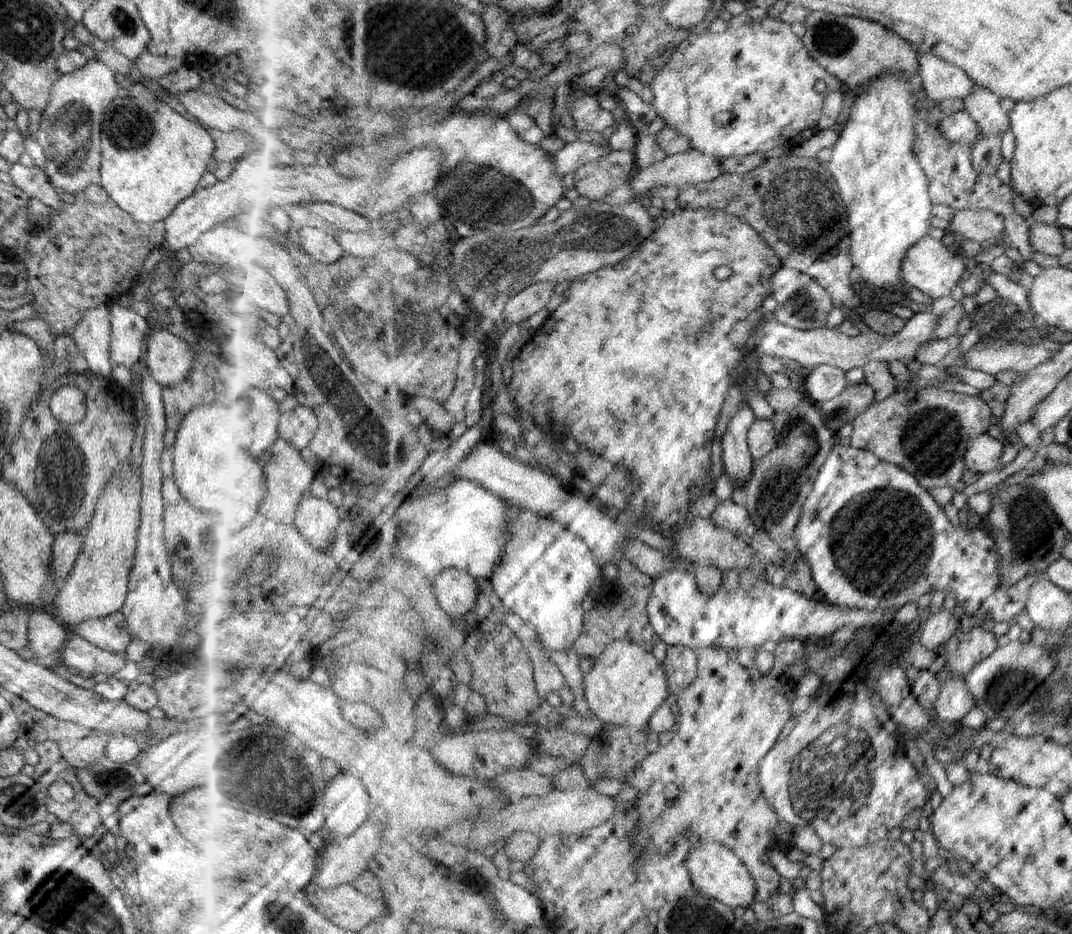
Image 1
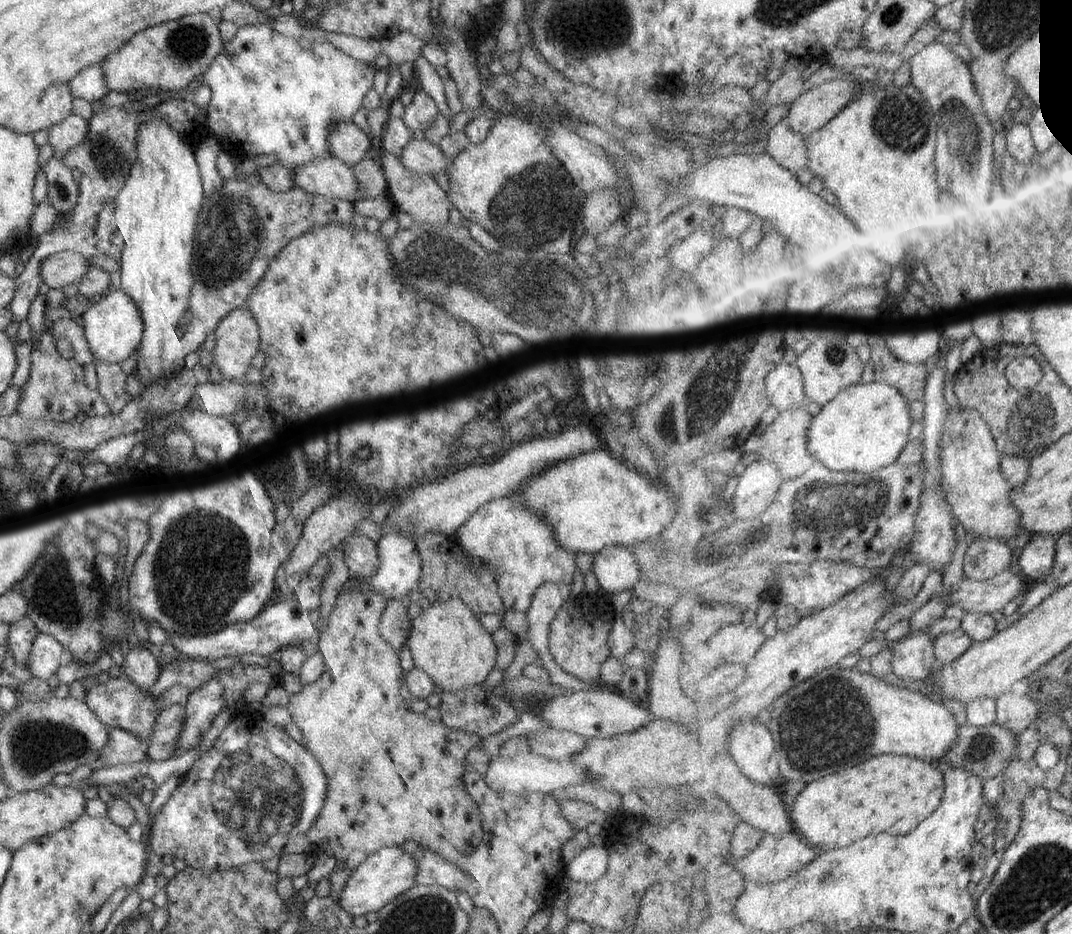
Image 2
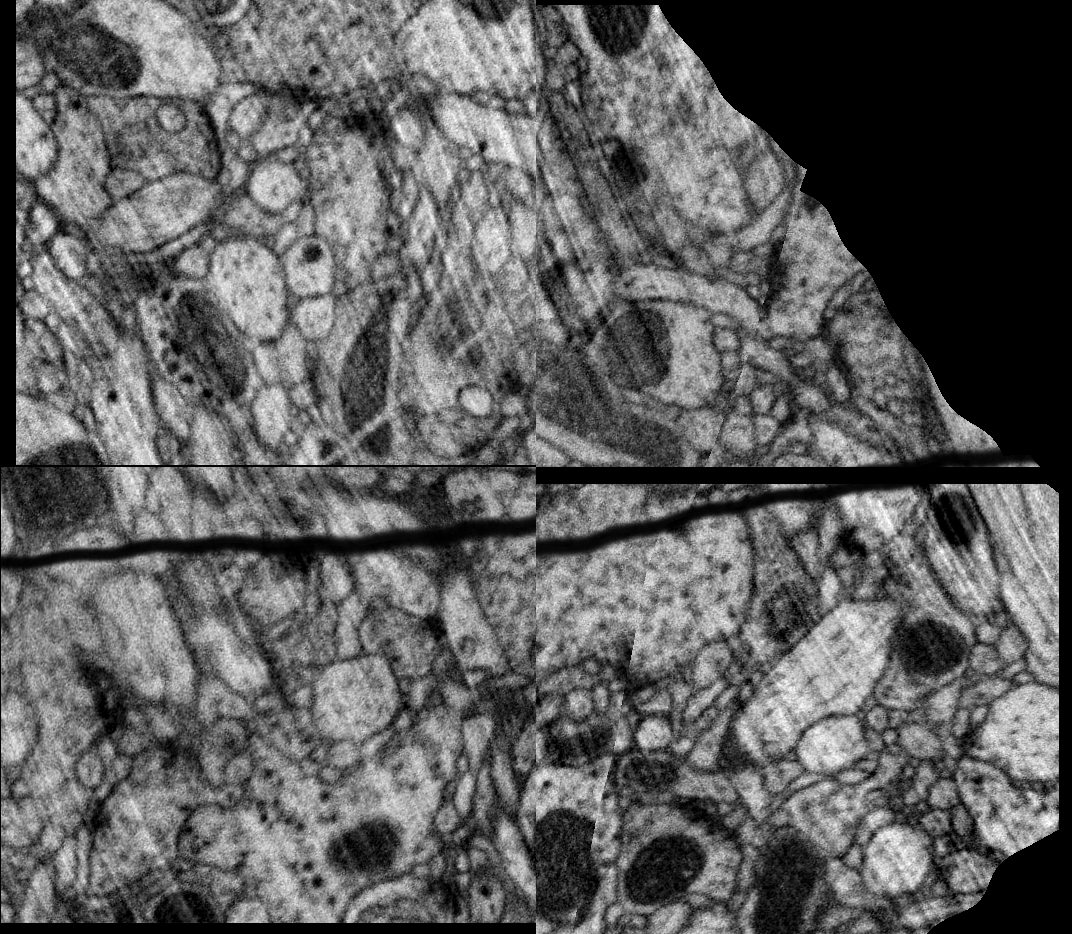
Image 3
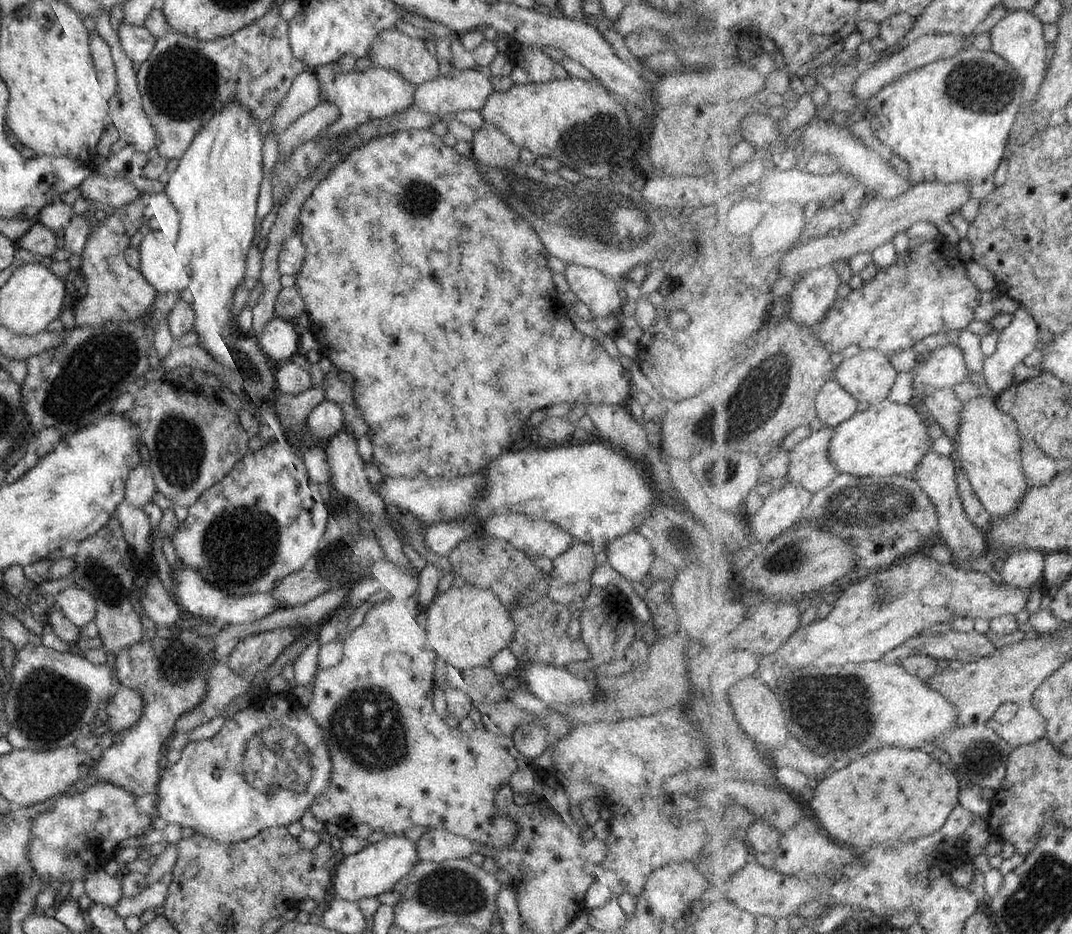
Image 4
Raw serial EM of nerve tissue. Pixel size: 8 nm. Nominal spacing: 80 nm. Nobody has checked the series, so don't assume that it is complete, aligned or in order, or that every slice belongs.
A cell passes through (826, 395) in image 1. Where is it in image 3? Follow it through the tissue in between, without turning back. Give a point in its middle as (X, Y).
(654, 733)

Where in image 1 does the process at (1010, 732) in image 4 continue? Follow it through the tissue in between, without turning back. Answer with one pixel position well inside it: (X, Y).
(80, 753)

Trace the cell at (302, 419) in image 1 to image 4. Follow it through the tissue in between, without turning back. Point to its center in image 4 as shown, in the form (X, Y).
(835, 405)

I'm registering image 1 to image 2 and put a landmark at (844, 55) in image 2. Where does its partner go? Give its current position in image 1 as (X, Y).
(174, 61)

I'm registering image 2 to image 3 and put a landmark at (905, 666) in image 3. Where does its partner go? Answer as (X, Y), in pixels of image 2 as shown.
(108, 193)

